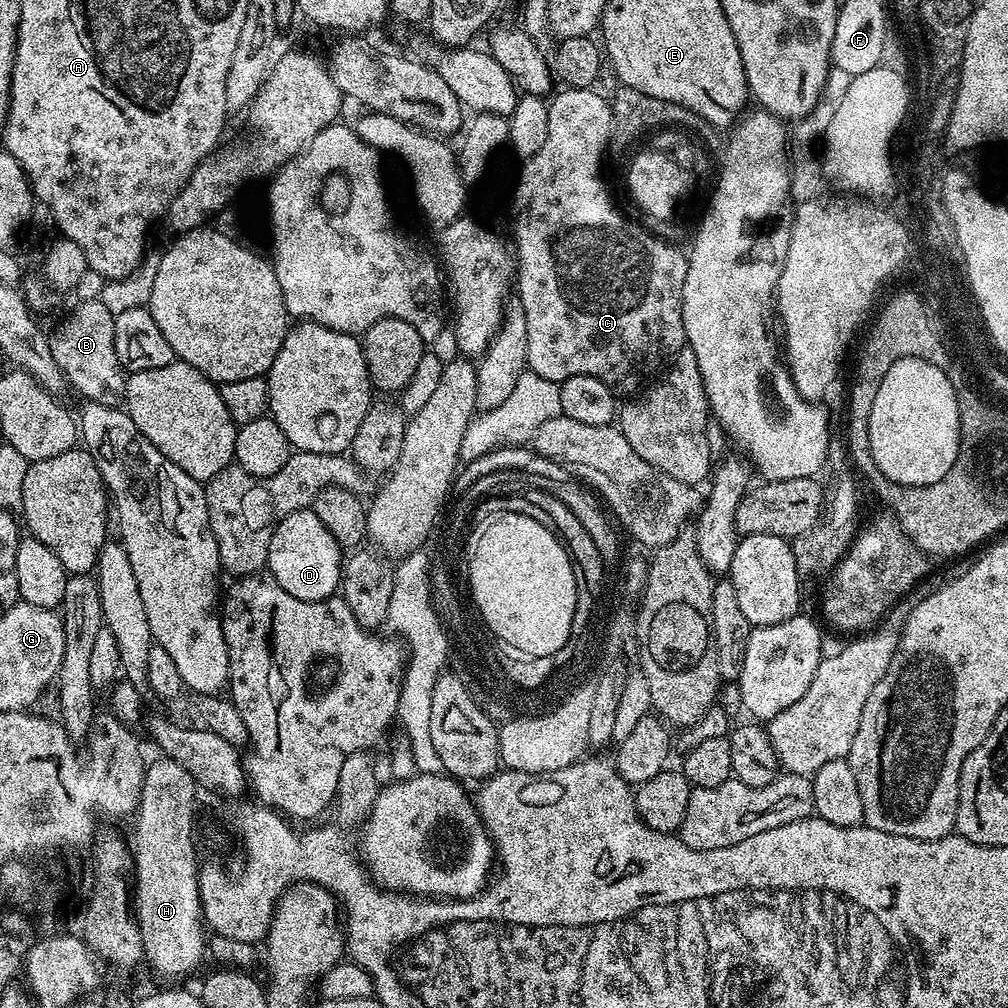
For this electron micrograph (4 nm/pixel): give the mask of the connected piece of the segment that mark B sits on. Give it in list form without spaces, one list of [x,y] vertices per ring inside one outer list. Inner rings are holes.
[[[103,299],[78,302],[75,309],[59,322],[58,326],[49,333],[50,352],[54,360],[63,370],[65,381],[81,395],[84,400],[97,402],[98,405],[119,407],[123,403],[126,374],[118,362],[114,351],[114,320],[115,313],[103,302]]]

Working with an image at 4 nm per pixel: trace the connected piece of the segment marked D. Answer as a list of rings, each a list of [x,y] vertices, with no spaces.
[[[306,507],[294,514],[286,514],[286,518],[276,524],[268,547],[266,572],[276,579],[278,586],[282,586],[286,594],[294,594],[294,598],[302,598],[302,602],[328,600],[337,595],[342,584],[342,549],[338,542],[334,542],[326,526],[322,526],[318,514],[314,514],[311,507]]]

